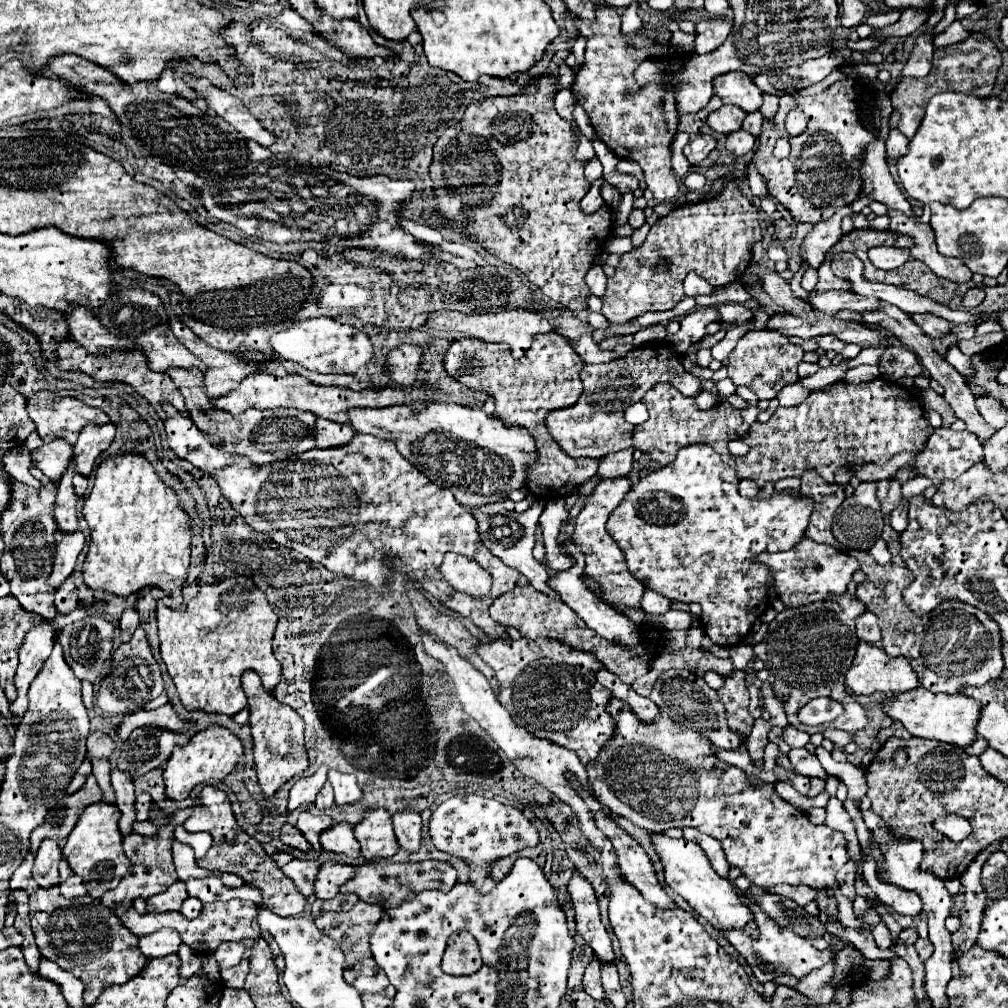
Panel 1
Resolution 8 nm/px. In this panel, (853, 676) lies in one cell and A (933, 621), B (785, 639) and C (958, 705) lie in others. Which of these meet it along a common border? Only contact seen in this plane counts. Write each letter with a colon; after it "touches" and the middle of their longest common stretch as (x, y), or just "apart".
A: touches (906, 658)
B: touches (850, 665)
C: touches (907, 691)

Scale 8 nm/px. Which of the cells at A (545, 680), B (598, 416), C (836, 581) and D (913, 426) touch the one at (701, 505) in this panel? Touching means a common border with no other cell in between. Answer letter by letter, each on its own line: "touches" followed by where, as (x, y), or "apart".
A: apart
B: apart
C: touches (775, 552)
D: touches (732, 468)

